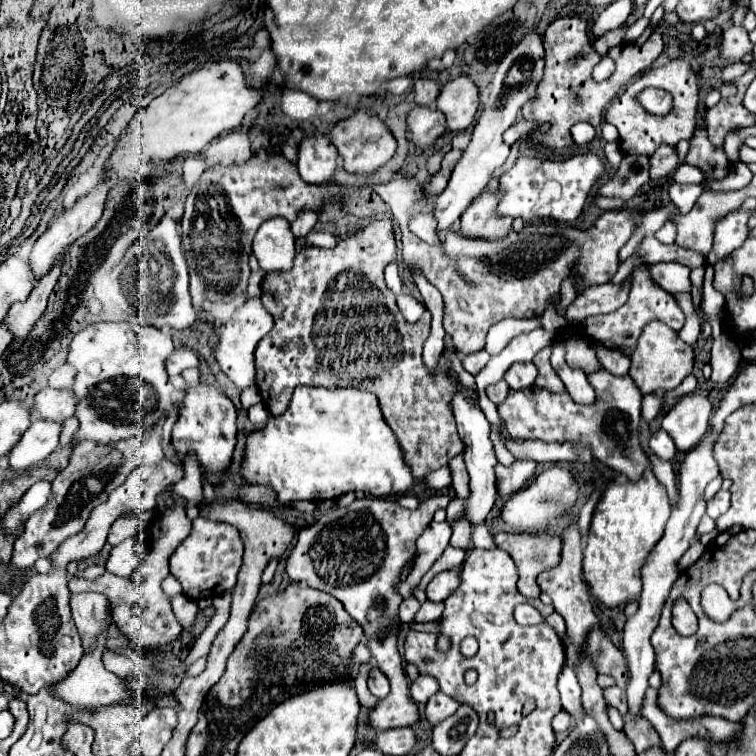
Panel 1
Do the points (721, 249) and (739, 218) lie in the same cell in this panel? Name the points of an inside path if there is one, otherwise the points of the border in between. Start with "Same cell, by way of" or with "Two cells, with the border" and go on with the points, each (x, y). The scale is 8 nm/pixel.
Same cell, by way of (732, 221)

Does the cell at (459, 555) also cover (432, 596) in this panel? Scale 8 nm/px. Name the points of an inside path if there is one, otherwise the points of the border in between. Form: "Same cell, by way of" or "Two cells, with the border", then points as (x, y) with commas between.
Two cells, with the border (425, 591), (429, 582), (437, 574), (447, 570), (459, 572)

